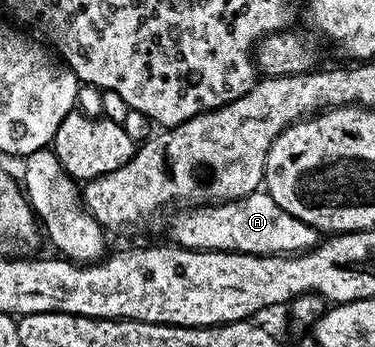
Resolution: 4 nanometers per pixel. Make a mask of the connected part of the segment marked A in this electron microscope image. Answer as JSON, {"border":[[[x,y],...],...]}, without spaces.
{"border":[[[256,190],[240,200],[228,200],[214,206],[187,206],[176,212],[179,213],[171,220],[170,239],[181,248],[198,248],[204,252],[251,252],[255,256],[278,256],[306,252],[321,240],[320,233],[313,226],[281,210],[281,206],[273,202],[266,190]]]}

